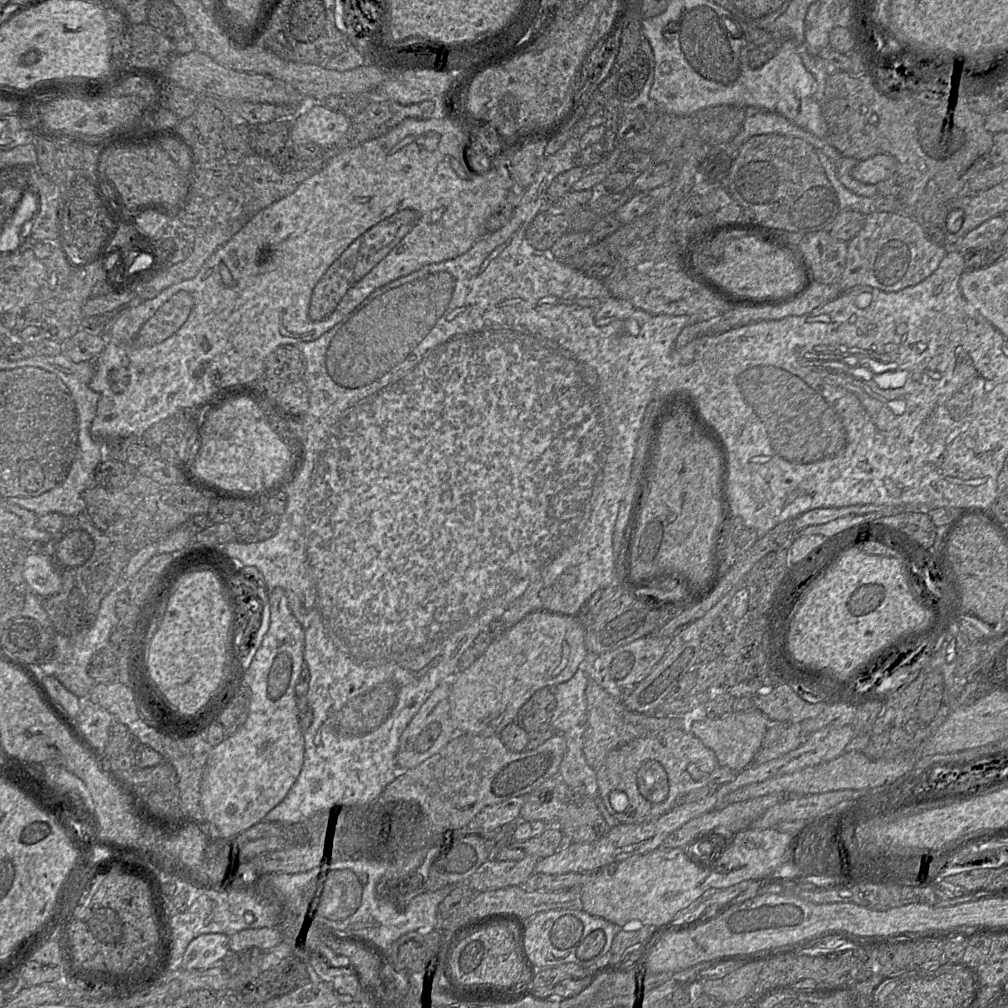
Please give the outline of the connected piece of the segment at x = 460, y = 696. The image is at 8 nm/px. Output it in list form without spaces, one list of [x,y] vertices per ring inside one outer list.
[[[549,610],[530,612],[500,637],[494,639],[469,668],[458,672],[454,677],[449,704],[456,732],[482,736],[499,735],[508,724],[515,722],[519,709],[535,691],[569,680],[587,653],[585,626],[576,615]]]

